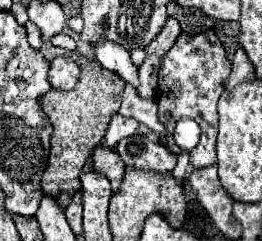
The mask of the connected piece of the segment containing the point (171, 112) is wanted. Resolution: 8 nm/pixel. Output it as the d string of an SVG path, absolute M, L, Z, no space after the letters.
M214 31L198 33L198 35L180 35L174 43L172 51L162 57L162 67L158 73L158 89L156 89L156 103L158 103L158 117L166 127L166 137L162 143L174 153L182 153L182 149L174 143L172 133L176 121L182 117L194 119L200 129L200 143L190 151L190 165L194 169L210 167L216 163L216 135L218 135L218 111L216 103L224 91L224 83L230 77L232 63L226 57L224 45L216 37Z

